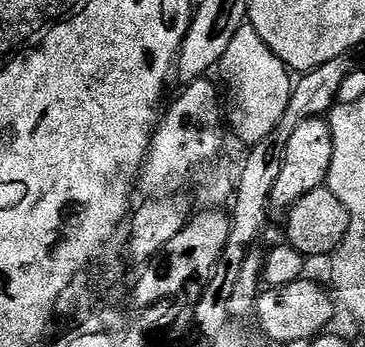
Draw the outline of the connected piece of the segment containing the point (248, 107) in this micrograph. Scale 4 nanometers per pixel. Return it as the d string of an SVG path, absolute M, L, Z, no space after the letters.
M246 24L229 42L217 70L225 82L225 120L230 131L232 128L245 146L259 143L273 132L287 110L293 87L290 69L265 45L261 36Z

